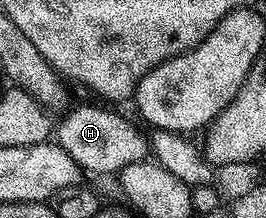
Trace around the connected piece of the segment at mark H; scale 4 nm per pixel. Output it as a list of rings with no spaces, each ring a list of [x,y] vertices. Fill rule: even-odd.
[[[83,104],[80,108],[73,108],[66,113],[68,116],[64,118],[60,126],[58,123],[57,143],[63,147],[65,154],[69,154],[69,158],[73,158],[73,162],[80,164],[84,173],[112,172],[112,174],[118,174],[125,166],[133,166],[133,162],[148,159],[148,133],[143,133],[133,121],[126,120],[119,112],[98,108],[95,104]]]

